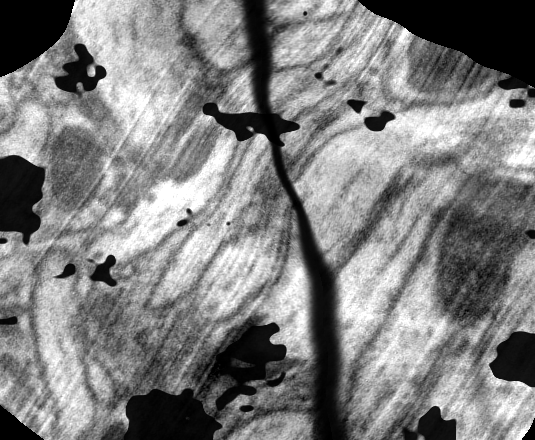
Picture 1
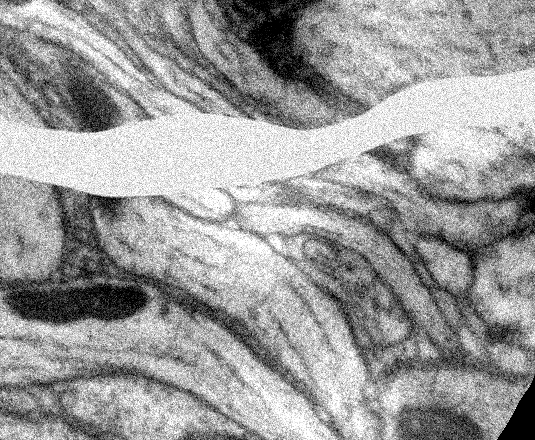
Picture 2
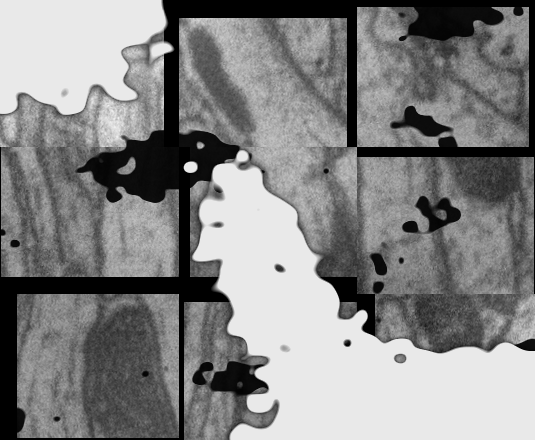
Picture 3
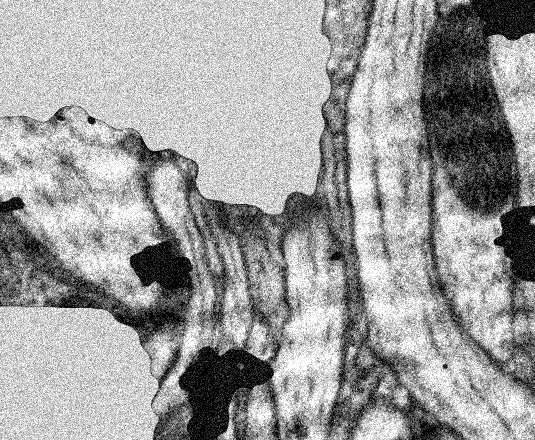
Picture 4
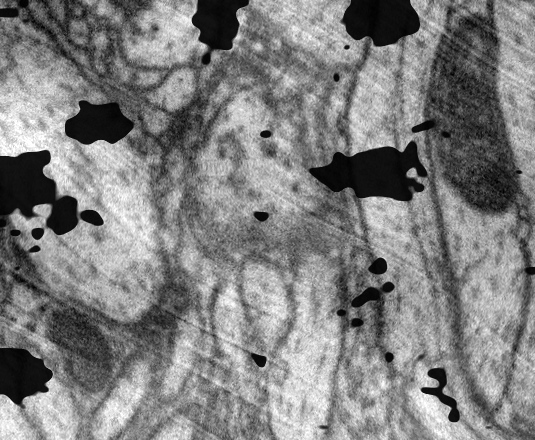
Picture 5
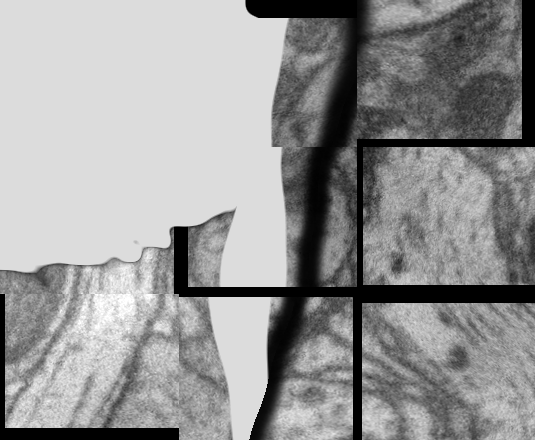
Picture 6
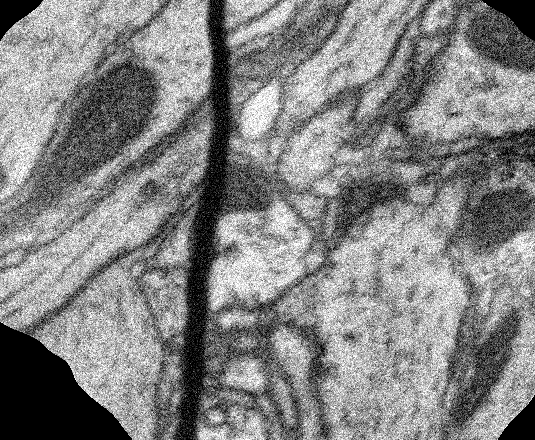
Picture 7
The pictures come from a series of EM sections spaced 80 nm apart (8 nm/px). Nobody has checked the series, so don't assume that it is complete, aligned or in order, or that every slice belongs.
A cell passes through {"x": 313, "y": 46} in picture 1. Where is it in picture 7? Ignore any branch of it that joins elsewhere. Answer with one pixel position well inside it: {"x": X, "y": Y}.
{"x": 243, "y": 371}

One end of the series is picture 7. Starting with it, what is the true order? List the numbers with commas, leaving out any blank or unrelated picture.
7, 6, 5, 4, 3, 2, 1

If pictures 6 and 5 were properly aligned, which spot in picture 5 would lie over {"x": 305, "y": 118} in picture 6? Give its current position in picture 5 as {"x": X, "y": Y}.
{"x": 327, "y": 334}

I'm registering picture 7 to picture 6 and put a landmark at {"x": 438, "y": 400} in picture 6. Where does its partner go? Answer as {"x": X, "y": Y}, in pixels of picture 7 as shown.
{"x": 303, "y": 437}

